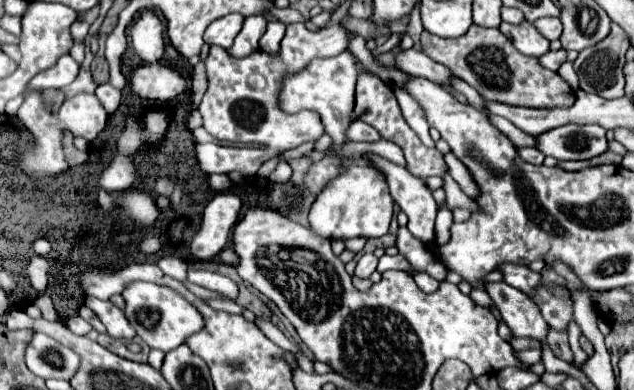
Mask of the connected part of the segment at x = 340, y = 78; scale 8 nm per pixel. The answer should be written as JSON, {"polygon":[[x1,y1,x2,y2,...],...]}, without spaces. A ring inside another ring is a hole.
{"polygon":[[343,51,337,57,325,57,325,59,313,59,309,67,287,75,281,83,279,91,279,107,285,113,297,113,303,109,315,111,323,119,325,133,333,137,333,147,341,147,345,143,345,129,351,123,351,113,355,107,355,81,357,81,357,69,353,55,349,51]]}

